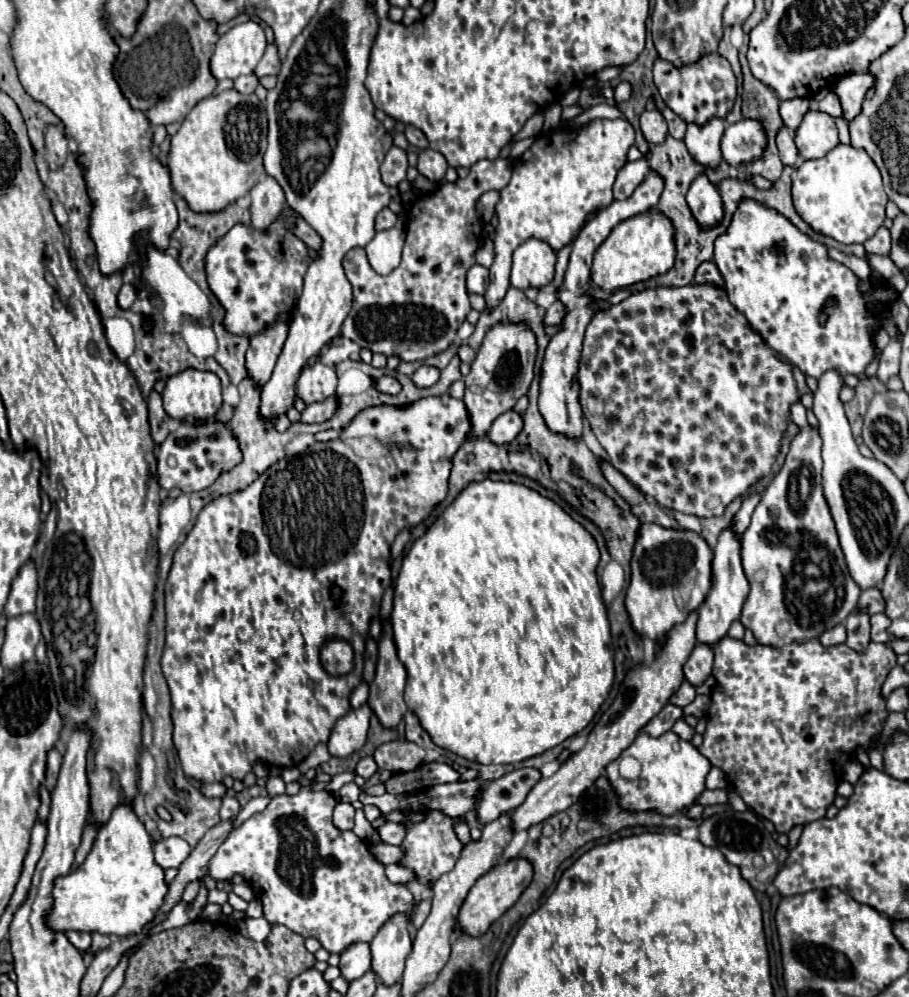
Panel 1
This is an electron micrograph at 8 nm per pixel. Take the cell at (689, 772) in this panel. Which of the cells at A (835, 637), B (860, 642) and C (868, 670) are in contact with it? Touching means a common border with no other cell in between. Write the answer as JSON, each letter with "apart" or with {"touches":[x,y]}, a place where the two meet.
{"A":"apart","B":"apart","C":{"touches":[705,757]}}

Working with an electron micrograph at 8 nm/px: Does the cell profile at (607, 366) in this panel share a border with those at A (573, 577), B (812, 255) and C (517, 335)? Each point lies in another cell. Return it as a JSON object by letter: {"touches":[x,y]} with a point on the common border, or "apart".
{"A":"apart","B":{"touches":[748,322]},"C":"apart"}

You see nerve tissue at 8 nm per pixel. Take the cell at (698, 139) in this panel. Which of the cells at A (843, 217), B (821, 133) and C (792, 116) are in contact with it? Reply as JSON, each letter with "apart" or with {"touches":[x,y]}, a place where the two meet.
{"A":"apart","B":"apart","C":"apart"}

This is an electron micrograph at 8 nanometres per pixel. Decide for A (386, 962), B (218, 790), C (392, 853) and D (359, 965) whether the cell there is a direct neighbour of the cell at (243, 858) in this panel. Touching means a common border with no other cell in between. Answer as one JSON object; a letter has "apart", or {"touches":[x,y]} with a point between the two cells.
{"A":{"touches":[387,920]},"B":"apart","C":{"touches":[374,857]},"D":{"touches":[353,943]}}

